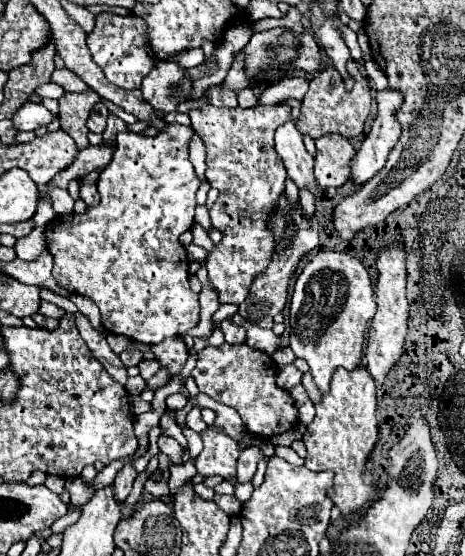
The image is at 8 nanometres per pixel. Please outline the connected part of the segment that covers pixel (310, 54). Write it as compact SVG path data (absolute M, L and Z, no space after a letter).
M306 31L302 37L300 37L300 43L302 43L302 49L300 49L300 55L298 59L294 61L294 65L306 73L314 73L320 69L320 61L322 61L322 55L320 55L320 47L316 43L316 39Z

